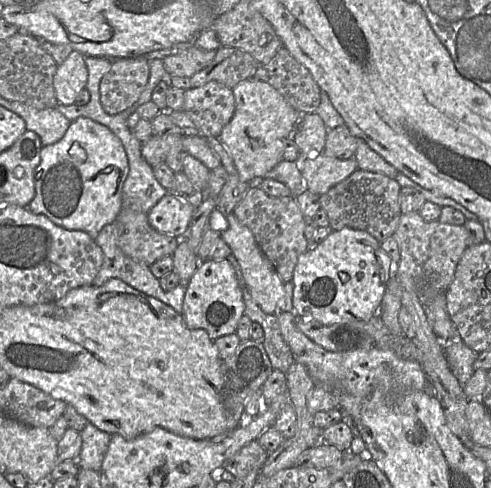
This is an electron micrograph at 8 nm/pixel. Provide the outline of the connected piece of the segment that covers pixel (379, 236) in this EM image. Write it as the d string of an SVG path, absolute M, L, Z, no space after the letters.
M358 168L320 196L320 207L327 213L333 230L343 228L362 230L382 243L394 234L399 225L401 216L400 190L401 186L395 179Z

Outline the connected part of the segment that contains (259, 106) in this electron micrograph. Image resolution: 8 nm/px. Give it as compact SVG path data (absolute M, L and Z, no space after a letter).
M247 79L232 90L235 113L218 138L230 154L240 180L250 182L256 177L265 177L267 172L283 160L285 141L292 138L302 114L268 83Z

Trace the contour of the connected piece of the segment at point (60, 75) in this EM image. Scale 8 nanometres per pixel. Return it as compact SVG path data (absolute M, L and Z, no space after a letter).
M72 50L65 61L57 66L53 84L60 104L74 104L79 93L86 87L88 70L84 57L83 53Z

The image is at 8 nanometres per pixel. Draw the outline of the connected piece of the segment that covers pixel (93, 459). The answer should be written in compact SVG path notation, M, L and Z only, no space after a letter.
M89 421L80 433L82 437L81 451L78 456L80 468L100 472L112 436L99 430Z

